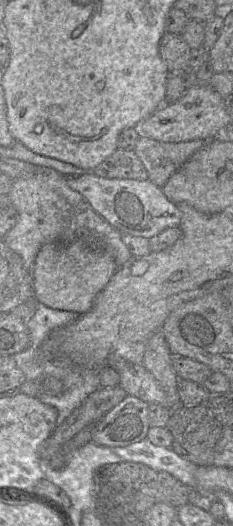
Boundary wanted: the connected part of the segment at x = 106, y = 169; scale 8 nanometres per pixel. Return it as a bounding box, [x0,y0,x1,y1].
[91,148,148,179]

